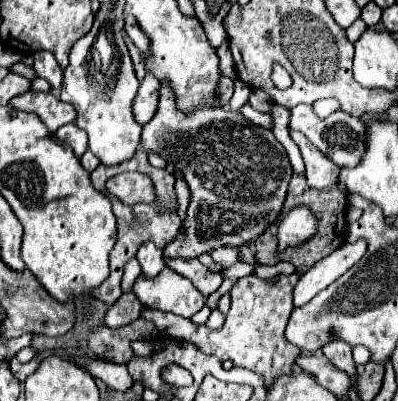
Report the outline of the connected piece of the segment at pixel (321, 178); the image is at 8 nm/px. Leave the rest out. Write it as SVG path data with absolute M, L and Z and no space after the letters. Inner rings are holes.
M289 130L289 134L293 141L297 141L305 167L307 167L307 185L315 187L315 189L325 189L335 185L335 173L339 173L339 167L333 161L327 161L327 157L323 157L323 153L319 153L319 149L315 147L305 136L298 131Z

